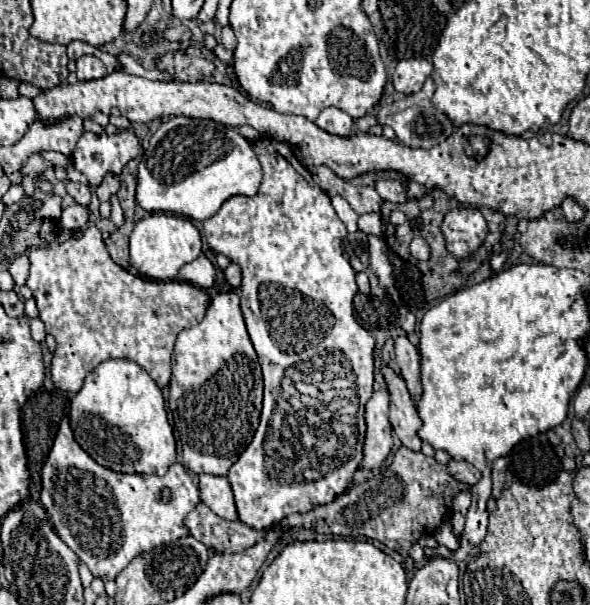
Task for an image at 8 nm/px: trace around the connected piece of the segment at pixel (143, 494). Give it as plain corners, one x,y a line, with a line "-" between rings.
63,417
59,425
41,475
41,503
59,537
77,553
91,573
103,581
113,581
139,553
185,537
189,531
183,519
201,501
199,489
181,463
171,465
163,477
141,473
127,475
97,465
97,461
77,445
69,417

